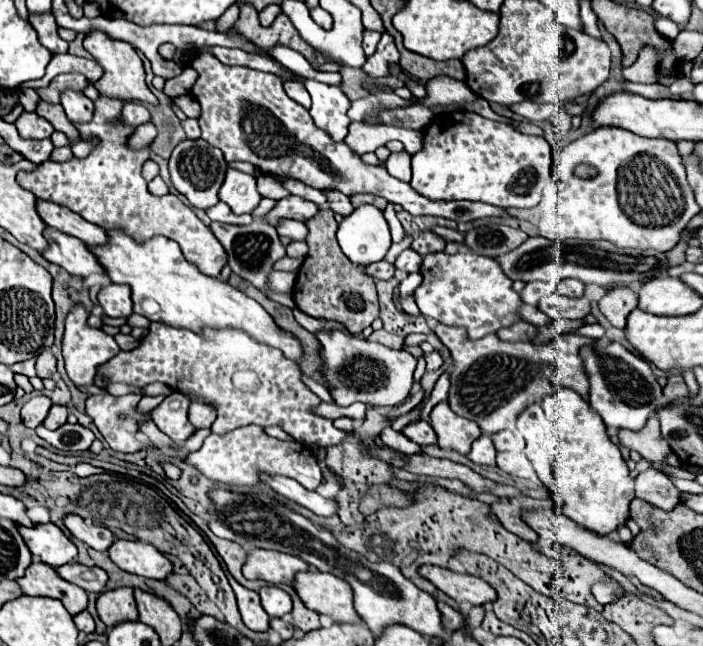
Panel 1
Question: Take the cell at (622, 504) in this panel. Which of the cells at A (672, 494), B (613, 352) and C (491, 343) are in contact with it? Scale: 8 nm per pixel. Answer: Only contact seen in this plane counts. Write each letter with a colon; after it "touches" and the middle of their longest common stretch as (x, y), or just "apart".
A: touches (634, 487)
B: touches (597, 413)
C: touches (552, 394)

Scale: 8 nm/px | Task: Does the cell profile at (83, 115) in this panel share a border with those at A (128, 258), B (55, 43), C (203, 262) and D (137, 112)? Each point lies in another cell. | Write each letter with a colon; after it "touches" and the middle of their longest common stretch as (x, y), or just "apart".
A: apart
B: apart
C: touches (91, 117)
D: apart

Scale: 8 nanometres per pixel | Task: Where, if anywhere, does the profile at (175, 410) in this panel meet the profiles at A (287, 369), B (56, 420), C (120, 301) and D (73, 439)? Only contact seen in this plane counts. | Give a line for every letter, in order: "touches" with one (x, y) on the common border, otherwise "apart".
A: touches (183, 393)
B: apart
C: apart
D: apart

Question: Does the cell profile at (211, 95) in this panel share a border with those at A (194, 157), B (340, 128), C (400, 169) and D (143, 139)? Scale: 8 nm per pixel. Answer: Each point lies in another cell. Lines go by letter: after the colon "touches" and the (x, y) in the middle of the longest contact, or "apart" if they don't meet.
A: touches (216, 147)
B: touches (323, 129)
C: touches (394, 176)
D: apart

